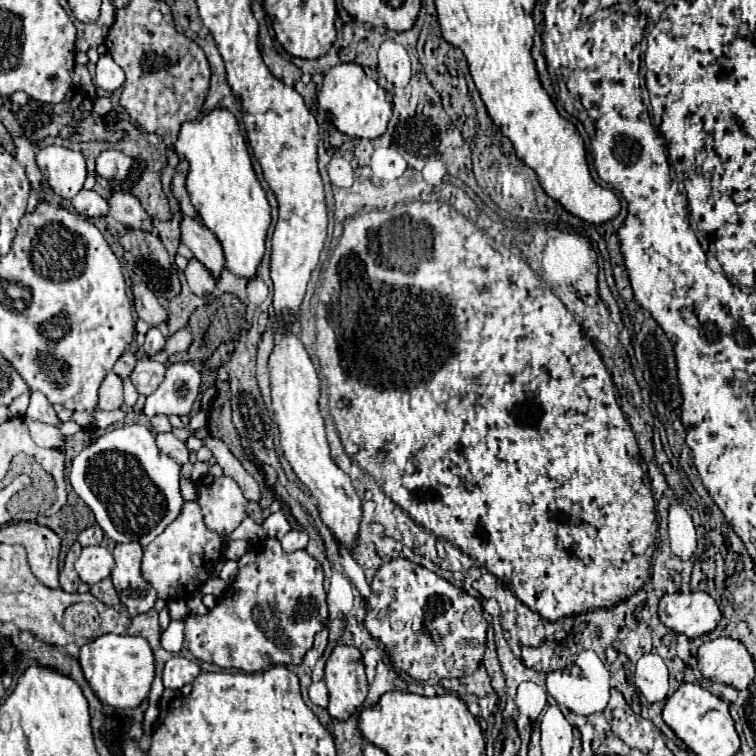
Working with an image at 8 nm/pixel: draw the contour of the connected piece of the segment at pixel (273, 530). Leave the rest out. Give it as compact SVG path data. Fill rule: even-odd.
M279 511L279 513L271 513L271 515L263 521L263 529L265 529L265 533L281 539L281 537L291 529L291 525L289 525L285 513Z

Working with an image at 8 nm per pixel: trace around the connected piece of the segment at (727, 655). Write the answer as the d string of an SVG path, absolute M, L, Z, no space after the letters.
M731 637L705 641L697 653L699 671L705 679L731 685L737 691L747 689L753 681L755 663L743 643Z

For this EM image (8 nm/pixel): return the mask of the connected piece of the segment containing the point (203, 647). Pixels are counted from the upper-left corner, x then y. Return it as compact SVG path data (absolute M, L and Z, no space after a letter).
M265 539L251 545L239 559L239 573L229 589L219 597L217 605L205 615L189 615L185 619L185 647L199 661L247 673L257 673L271 665L299 665L303 655L313 647L313 637L327 615L321 565L307 551L285 553L277 539Z

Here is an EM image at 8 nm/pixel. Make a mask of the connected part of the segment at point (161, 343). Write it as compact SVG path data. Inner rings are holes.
M151 327L149 333L147 333L147 337L145 337L143 351L145 351L149 357L153 357L155 353L159 353L159 351L163 351L163 349L165 349L165 337L163 337L161 329L159 329L159 327Z

